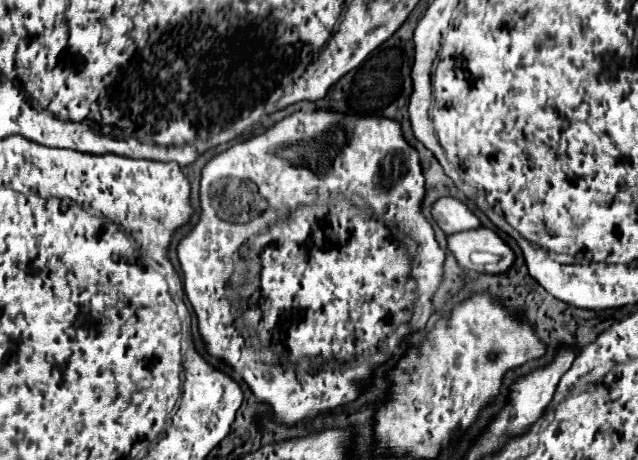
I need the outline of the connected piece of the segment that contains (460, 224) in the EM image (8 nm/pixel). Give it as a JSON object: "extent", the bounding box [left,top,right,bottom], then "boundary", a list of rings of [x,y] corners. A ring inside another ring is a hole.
{"extent":[432,197,480,235],"boundary":[[[454,197],[436,199],[436,203],[432,205],[432,217],[446,235],[480,227],[478,217],[472,211],[468,211],[468,207],[462,201]]]}

